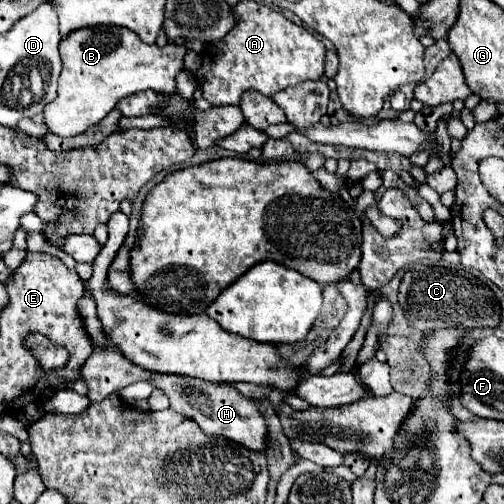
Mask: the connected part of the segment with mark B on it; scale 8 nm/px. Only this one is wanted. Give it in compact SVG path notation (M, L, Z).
M89 27L73 31L59 43L63 69L57 97L45 107L45 125L57 137L75 137L99 123L119 99L153 89L157 93L175 91L175 75L183 69L185 47L145 45L137 33L125 27Z

